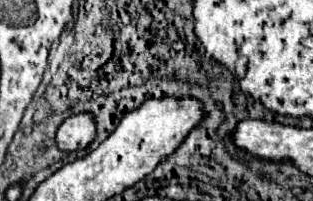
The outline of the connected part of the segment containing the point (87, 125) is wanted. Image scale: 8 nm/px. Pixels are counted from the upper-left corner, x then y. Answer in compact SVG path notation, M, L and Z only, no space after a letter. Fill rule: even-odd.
M87 113L67 117L55 135L55 145L61 151L85 149L95 139L95 121Z

